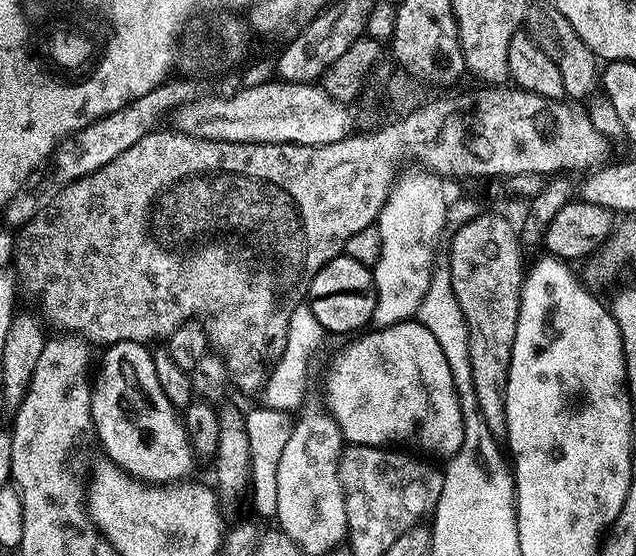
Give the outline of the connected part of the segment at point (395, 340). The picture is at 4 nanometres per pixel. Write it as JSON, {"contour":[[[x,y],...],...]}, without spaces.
{"contour":[[[419,321],[376,327],[369,335],[354,340],[333,361],[324,395],[328,398],[328,414],[334,417],[349,444],[358,447],[403,445],[417,452],[425,451],[420,453],[433,455],[428,457],[441,461],[452,459],[454,453],[458,453],[458,445],[462,445],[462,409],[458,405],[458,393],[454,389],[454,377],[446,353],[442,353],[442,345],[438,345],[434,333]]]}

